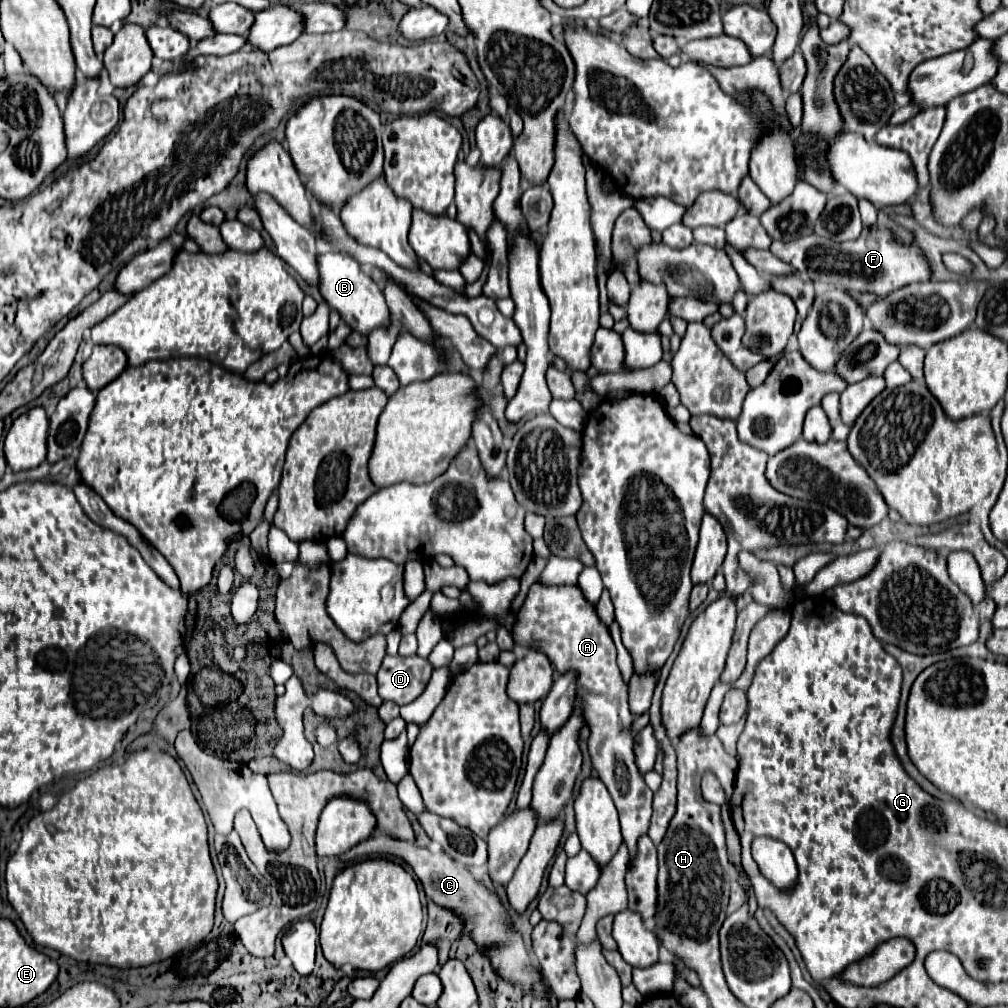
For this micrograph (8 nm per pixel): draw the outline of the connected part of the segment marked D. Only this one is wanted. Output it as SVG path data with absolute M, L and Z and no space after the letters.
M387 655L377 673L379 695L383 699L395 701L397 705L407 705L425 691L433 669L435 667L429 663L429 659L423 659L419 655Z

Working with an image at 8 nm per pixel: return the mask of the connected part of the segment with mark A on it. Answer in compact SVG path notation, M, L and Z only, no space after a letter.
M533 583L517 613L513 639L517 645L529 645L543 651L557 673L569 669L579 673L575 703L581 705L587 725L591 727L591 761L619 811L623 843L629 849L629 861L633 861L637 857L637 841L649 829L653 793L645 785L643 775L637 775L637 767L633 767L633 733L629 731L633 715L627 703L627 685L621 679L615 645L607 627L597 619L595 607L583 597L579 587L547 587Z

